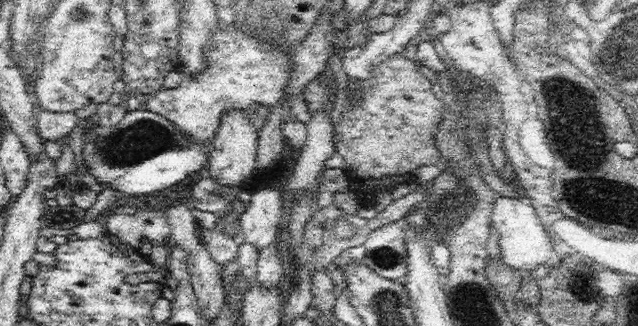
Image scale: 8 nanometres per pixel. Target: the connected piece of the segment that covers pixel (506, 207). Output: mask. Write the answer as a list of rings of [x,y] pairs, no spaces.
[[[499,195],[493,205],[491,222],[494,223],[500,236],[500,260],[506,266],[510,266],[518,272],[530,272],[537,269],[539,265],[545,264],[546,259],[554,254],[550,238],[540,222],[534,206],[522,195],[518,198]]]

